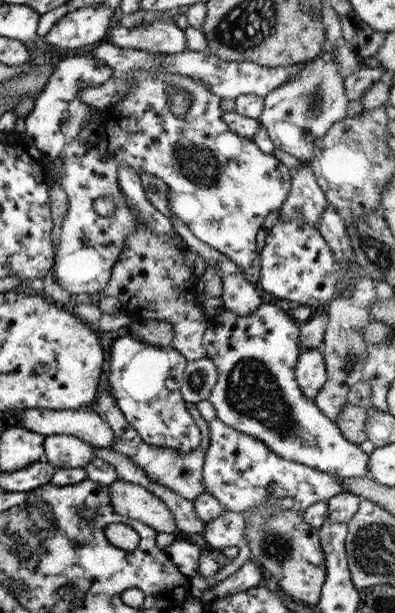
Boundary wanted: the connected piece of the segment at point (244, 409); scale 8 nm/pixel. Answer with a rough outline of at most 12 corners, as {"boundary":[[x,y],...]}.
{"boundary":[[272,303],[210,316],[219,421],[280,458],[368,477],[294,376],[299,324]]}

